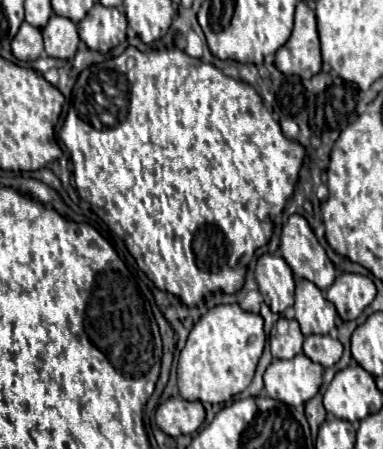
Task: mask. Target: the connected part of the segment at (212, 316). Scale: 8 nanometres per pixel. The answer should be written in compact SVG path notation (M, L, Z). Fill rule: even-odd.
M216 305L192 327L178 359L178 389L186 401L226 403L242 393L256 371L266 343L264 321L240 305Z

